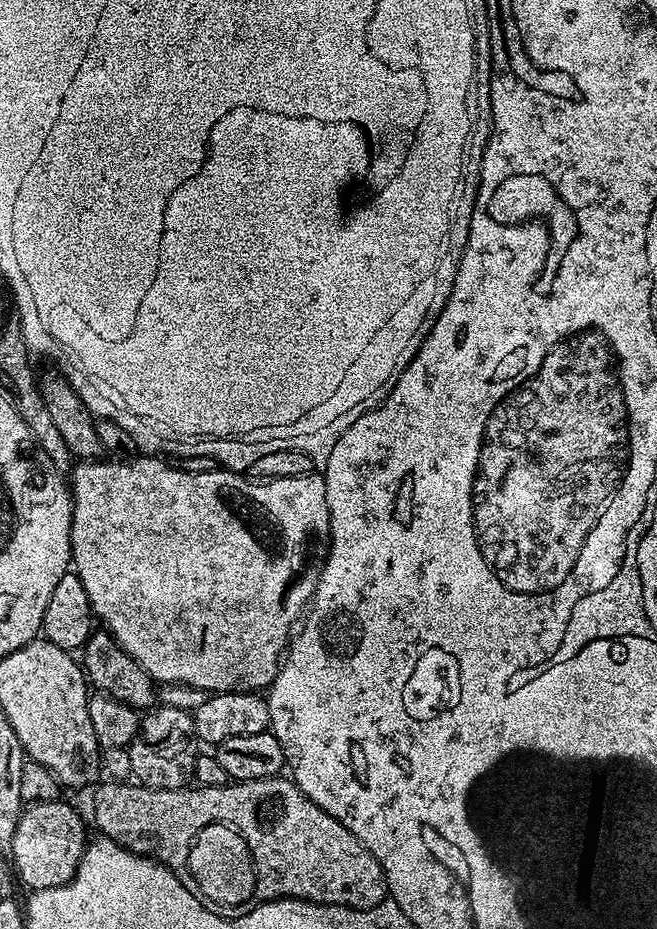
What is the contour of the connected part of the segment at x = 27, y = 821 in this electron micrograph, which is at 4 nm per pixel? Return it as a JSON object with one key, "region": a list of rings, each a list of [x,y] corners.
{"region":[[[58,799],[28,804],[18,822],[18,830],[14,830],[14,838],[10,842],[10,862],[15,875],[16,872],[20,875],[21,882],[28,890],[46,890],[70,882],[84,857],[90,835],[84,829],[83,818],[64,803],[63,799]]]}

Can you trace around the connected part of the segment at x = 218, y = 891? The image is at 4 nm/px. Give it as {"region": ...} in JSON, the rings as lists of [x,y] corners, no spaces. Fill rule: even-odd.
{"region":[[[214,823],[195,837],[188,851],[188,866],[195,887],[209,902],[236,906],[255,895],[256,872],[251,849],[244,837],[231,825]]]}

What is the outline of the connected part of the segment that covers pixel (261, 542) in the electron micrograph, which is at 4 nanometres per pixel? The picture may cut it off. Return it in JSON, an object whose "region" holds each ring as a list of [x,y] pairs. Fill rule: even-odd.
{"region":[[[140,454],[136,460],[108,458],[105,464],[80,462],[70,473],[72,564],[82,586],[86,586],[93,617],[99,623],[101,620],[104,623],[101,625],[112,633],[120,648],[126,650],[126,654],[130,654],[130,658],[134,658],[134,662],[138,662],[138,666],[142,666],[142,670],[146,670],[153,681],[161,685],[189,684],[192,688],[201,688],[204,694],[267,689],[280,672],[282,657],[290,640],[290,631],[280,621],[280,615],[284,612],[284,595],[287,594],[296,571],[304,564],[308,531],[315,524],[323,525],[328,518],[324,477],[319,471],[313,470],[300,477],[274,477],[261,482],[259,479],[249,479],[247,475],[227,470],[183,472],[160,459],[164,458]]]}

